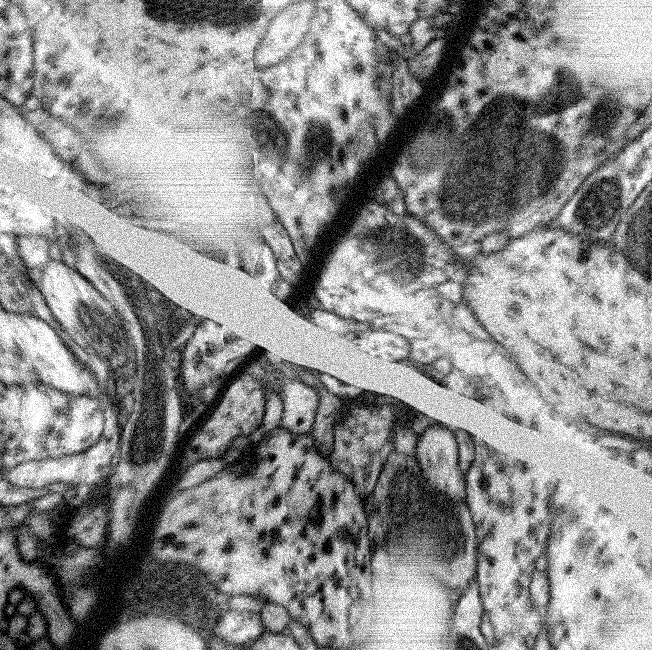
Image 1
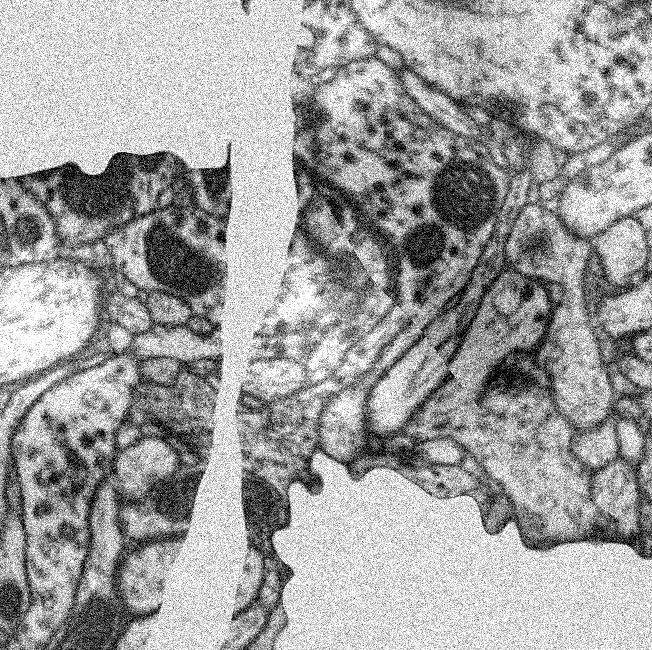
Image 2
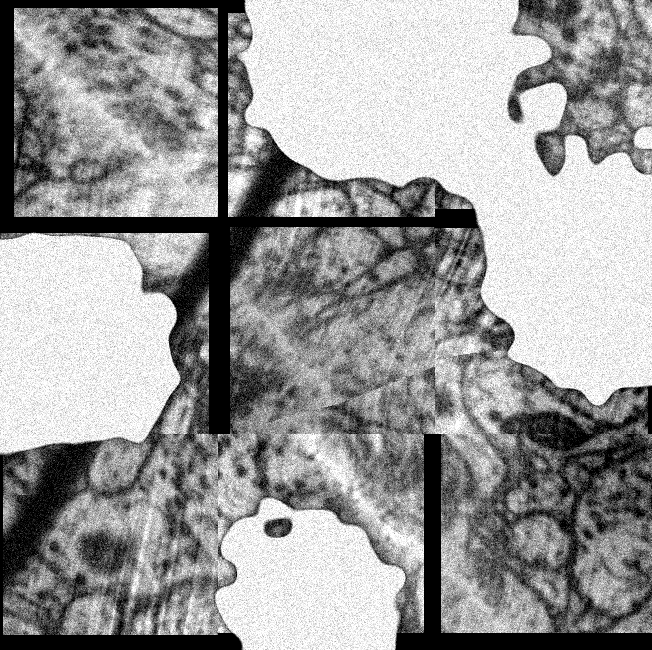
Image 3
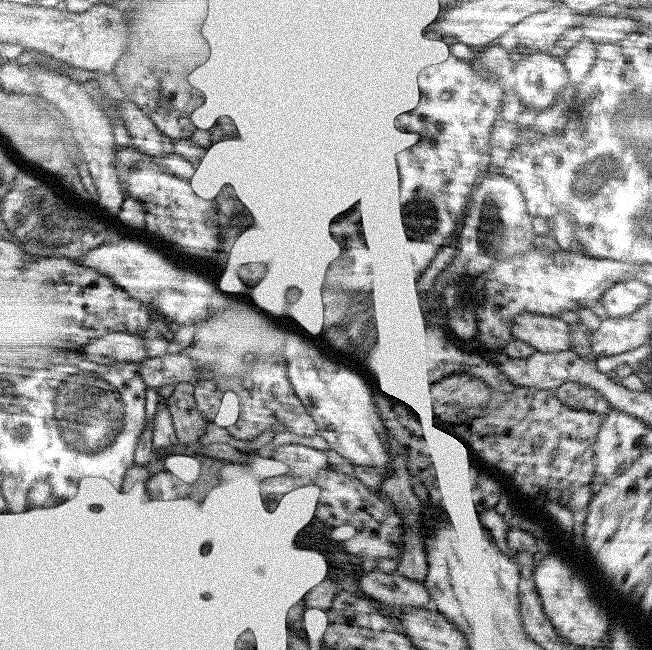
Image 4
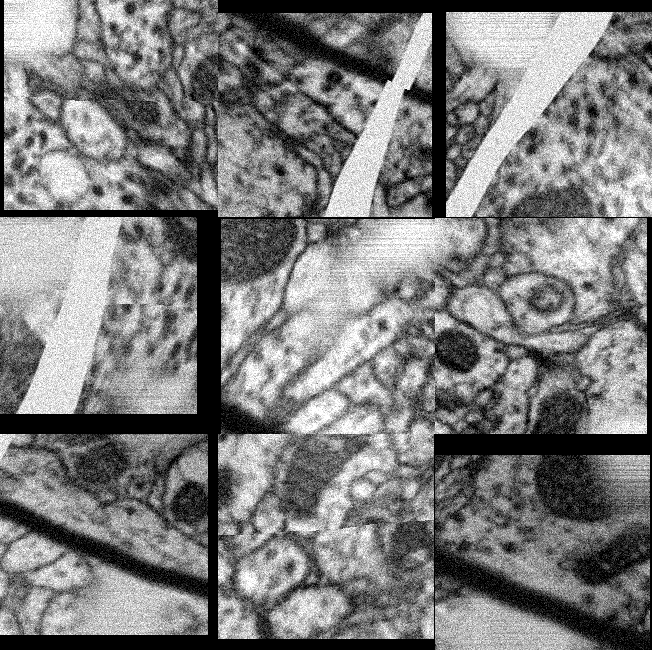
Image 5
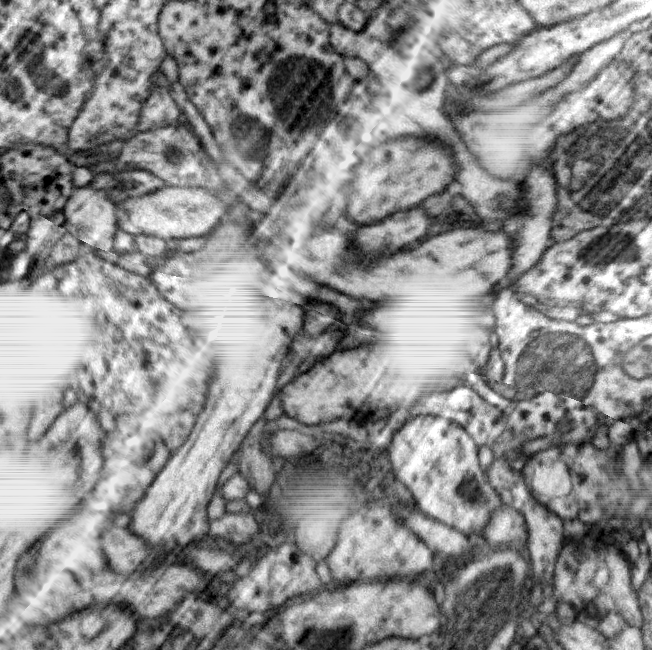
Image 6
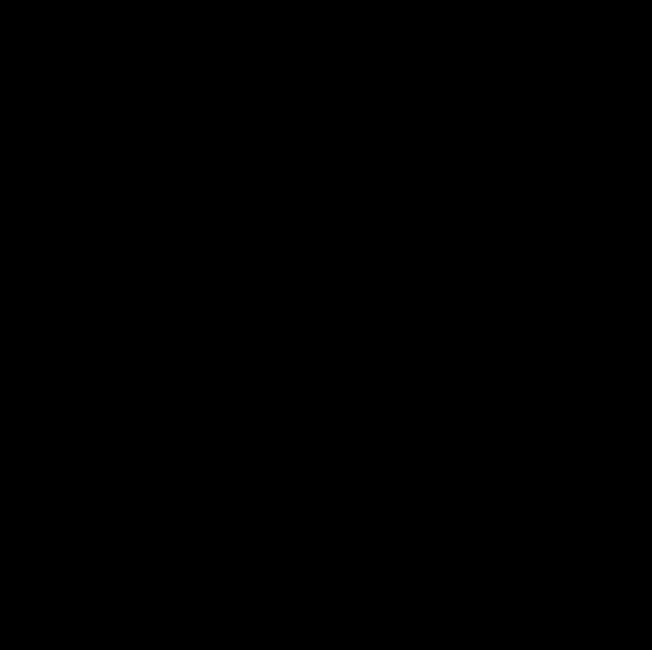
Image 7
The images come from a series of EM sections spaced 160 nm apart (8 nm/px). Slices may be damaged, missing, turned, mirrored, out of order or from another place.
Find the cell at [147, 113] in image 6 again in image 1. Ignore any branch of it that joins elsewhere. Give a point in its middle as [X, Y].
[537, 86]

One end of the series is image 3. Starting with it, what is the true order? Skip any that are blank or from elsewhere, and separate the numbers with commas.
3, 5, 1, 2, 4, 6

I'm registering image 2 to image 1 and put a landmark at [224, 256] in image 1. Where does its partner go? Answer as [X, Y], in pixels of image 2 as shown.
[523, 238]

